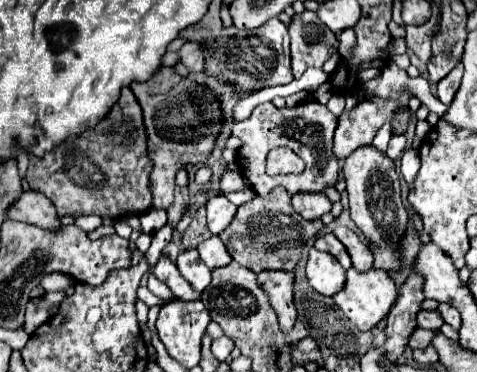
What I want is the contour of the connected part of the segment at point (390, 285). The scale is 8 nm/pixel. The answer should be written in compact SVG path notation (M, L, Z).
M350 267L346 271L344 287L338 293L334 293L332 299L344 311L344 315L350 321L354 321L354 325L360 331L370 331L382 317L386 317L392 303L396 301L396 287L394 281L384 271L378 271L376 267L370 267L368 271L358 271L356 267Z

